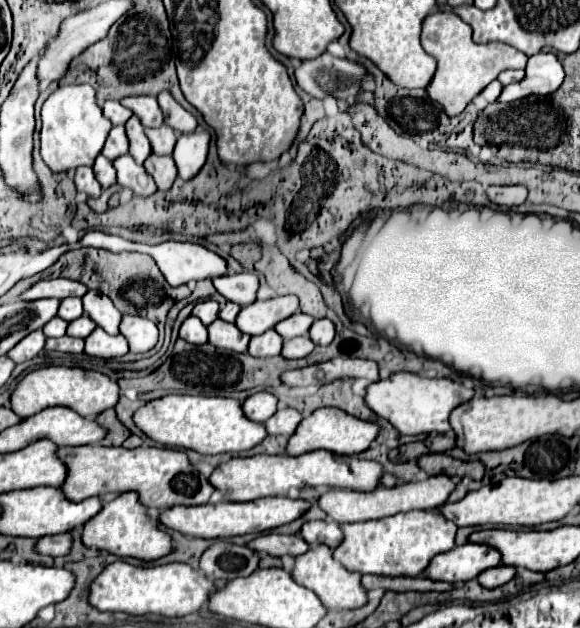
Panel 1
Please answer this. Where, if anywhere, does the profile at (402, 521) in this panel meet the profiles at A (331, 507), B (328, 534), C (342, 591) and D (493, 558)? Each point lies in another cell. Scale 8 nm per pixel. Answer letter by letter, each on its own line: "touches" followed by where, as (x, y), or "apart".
A: touches (390, 515)
B: touches (342, 539)
C: touches (344, 565)
D: touches (435, 556)

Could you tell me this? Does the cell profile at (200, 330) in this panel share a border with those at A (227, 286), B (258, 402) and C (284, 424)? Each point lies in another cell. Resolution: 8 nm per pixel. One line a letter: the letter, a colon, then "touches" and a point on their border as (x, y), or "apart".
A: apart
B: apart
C: apart

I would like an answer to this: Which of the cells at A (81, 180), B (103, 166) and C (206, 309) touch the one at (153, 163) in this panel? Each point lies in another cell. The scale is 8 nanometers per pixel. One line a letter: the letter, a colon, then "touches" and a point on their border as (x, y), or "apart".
A: apart
B: apart
C: apart

